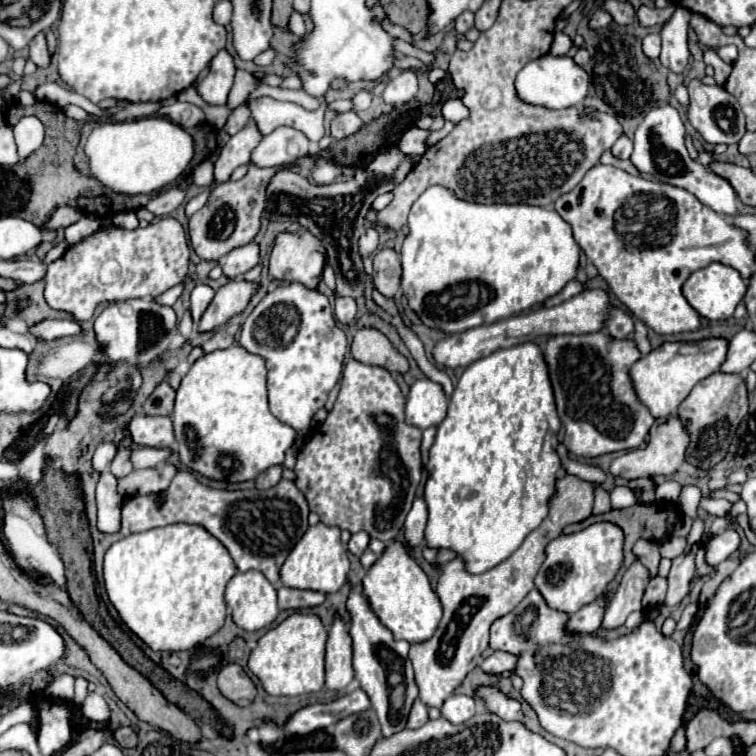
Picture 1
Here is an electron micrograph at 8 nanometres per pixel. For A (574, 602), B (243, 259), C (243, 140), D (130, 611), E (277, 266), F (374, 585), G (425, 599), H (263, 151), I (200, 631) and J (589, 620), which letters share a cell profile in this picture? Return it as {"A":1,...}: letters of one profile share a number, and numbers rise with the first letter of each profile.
{"A":1,"B":2,"C":3,"D":4,"E":5,"F":6,"G":6,"H":7,"I":4,"J":8}

